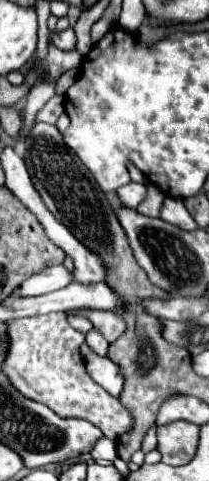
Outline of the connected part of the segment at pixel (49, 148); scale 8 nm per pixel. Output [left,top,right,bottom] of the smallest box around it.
[25,122,171,298]

